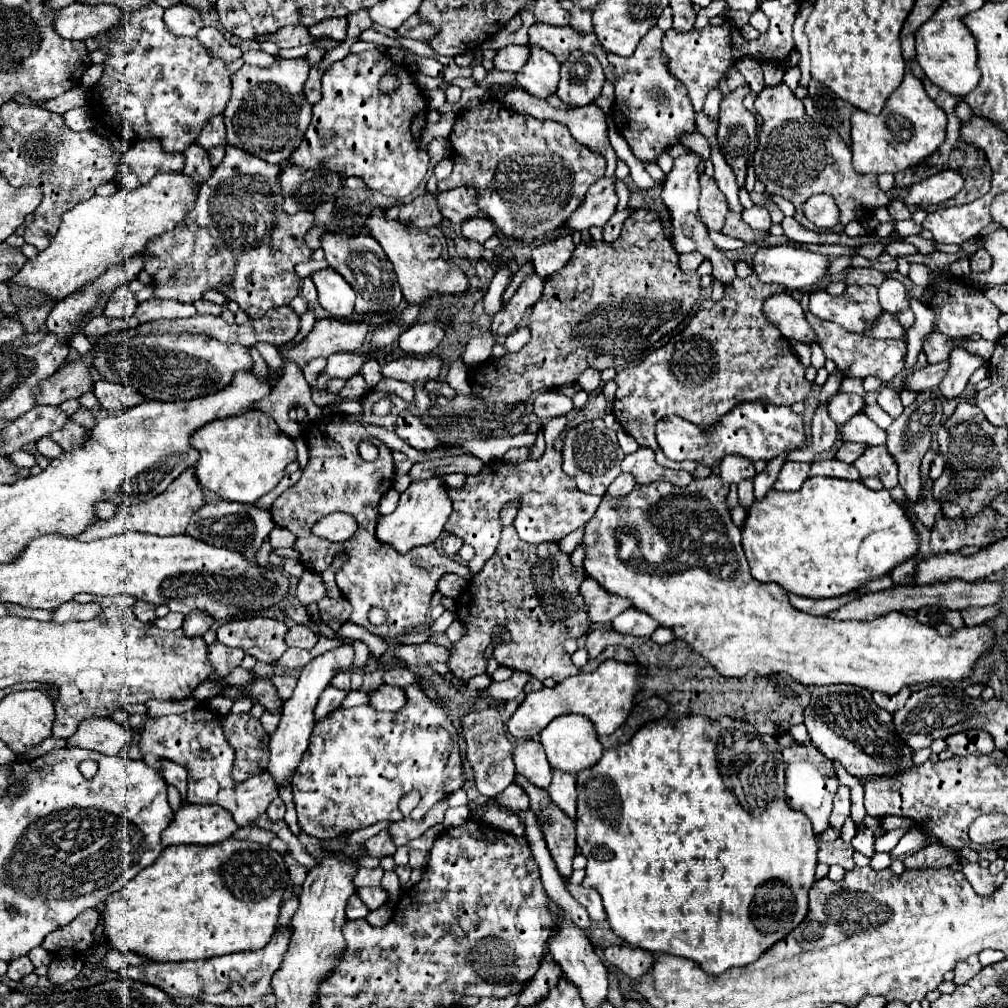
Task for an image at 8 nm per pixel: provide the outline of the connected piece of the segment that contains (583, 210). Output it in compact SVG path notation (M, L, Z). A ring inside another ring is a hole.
M605 176L605 178L599 178L595 182L595 186L591 186L587 190L583 204L567 220L569 232L589 230L591 226L599 226L601 228L601 226L605 226L609 222L609 218L617 210L615 184L617 184L615 176L611 176L611 178Z

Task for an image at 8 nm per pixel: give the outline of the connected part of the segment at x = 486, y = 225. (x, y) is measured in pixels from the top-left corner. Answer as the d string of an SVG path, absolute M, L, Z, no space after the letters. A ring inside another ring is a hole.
M475 216L475 218L467 220L467 222L463 222L463 238L465 240L475 240L475 242L483 244L493 234L495 234L495 226L487 218Z

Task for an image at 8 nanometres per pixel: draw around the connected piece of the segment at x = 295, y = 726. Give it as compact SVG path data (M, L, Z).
M341 644L339 648L329 650L325 654L319 654L317 658L313 658L309 664L303 666L293 696L283 704L279 728L271 734L271 742L269 742L271 760L269 760L267 770L273 774L277 784L281 784L285 778L293 776L293 772L295 772L301 756L303 756L303 752L309 746L309 736L311 736L313 726L315 726L315 708L317 708L317 702L319 702L319 696L331 684L333 676L339 670L345 670L345 668L351 666L353 654L355 654L355 650L353 650L351 644Z

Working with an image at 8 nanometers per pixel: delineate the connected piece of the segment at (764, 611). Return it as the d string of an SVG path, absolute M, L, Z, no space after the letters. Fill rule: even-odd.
M711 474L683 488L669 482L653 482L649 486L637 484L627 496L603 496L595 516L585 524L583 540L579 542L585 548L585 572L609 594L631 600L637 610L649 614L663 628L671 628L677 640L683 640L701 654L723 676L787 672L803 684L855 684L867 690L897 694L909 684L963 680L971 674L975 660L993 648L993 632L987 626L963 626L943 638L935 628L903 612L889 612L861 622L813 616L793 608L787 590L751 578L743 558L741 530L733 524L727 508L727 494L729 484ZM621 536L637 538L637 558L625 560L619 556Z

